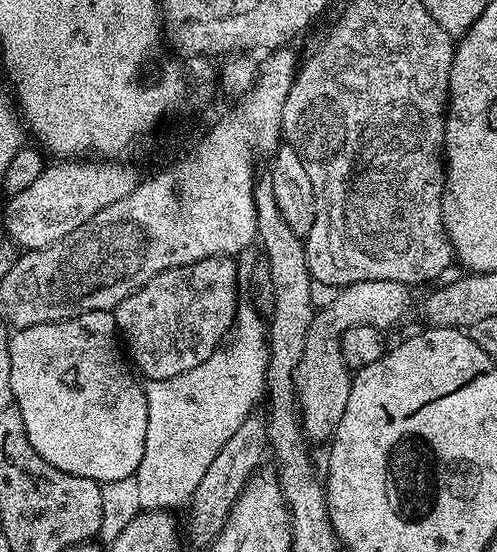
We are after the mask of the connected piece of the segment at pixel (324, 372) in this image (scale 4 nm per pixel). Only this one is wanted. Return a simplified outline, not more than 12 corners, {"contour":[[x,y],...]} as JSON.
{"contour":[[351,283],[316,310],[295,374],[299,418],[326,444],[349,401],[345,329],[397,326],[408,284]]}

